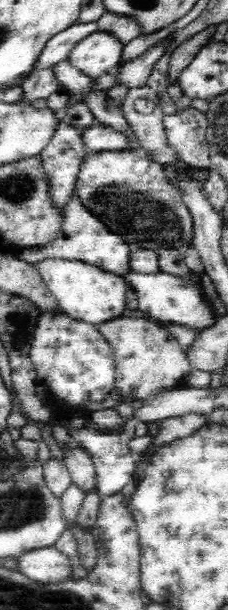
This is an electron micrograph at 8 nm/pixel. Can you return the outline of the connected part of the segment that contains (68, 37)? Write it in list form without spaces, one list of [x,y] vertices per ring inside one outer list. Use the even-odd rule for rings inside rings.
[[[76,22],[70,28],[55,34],[55,36],[43,46],[43,50],[39,53],[37,62],[35,62],[34,69],[51,69],[51,66],[55,66],[57,62],[67,59],[68,52],[71,52],[71,48],[73,48],[79,40],[90,36],[96,31],[96,22],[91,22],[91,24],[79,24]]]

